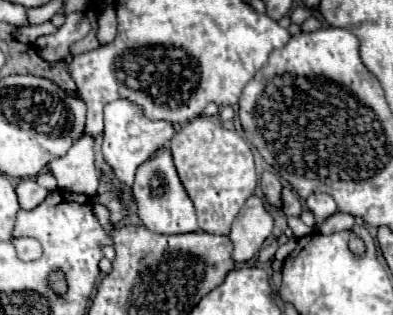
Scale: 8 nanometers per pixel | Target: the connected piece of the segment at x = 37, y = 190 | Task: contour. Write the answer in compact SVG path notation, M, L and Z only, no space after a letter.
M23 179L23 181L17 185L19 205L21 205L21 209L25 209L25 211L31 211L31 209L35 209L37 205L41 205L41 203L47 199L49 193L51 193L51 191L39 187L39 185L35 183L35 179Z

